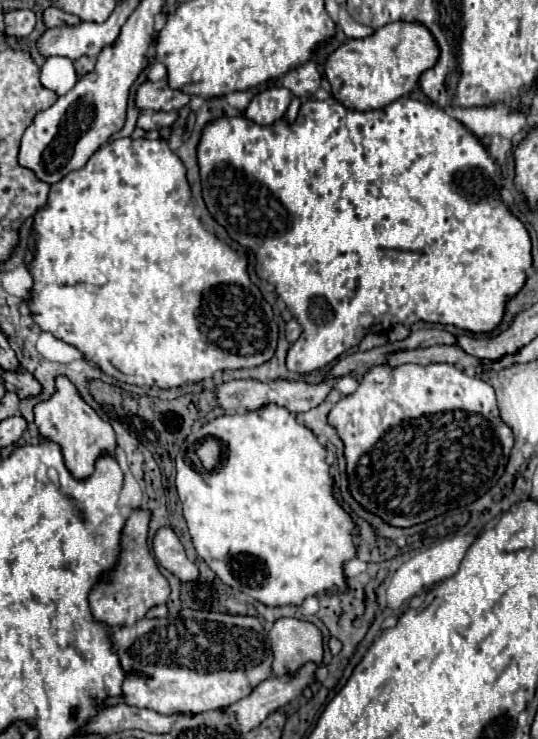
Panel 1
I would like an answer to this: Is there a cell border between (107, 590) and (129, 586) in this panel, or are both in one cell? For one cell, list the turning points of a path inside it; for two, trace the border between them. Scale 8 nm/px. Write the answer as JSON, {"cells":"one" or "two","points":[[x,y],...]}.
{"cells":"one","points":[[118,587]]}

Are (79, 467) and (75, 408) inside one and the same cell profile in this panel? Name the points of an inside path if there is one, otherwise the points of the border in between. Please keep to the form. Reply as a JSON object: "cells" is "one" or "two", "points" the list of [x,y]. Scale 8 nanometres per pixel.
{"cells":"one","points":[[81,466]]}

